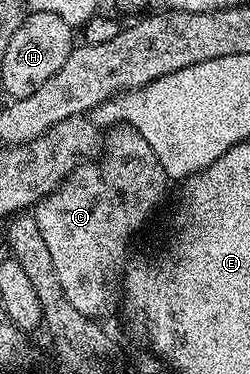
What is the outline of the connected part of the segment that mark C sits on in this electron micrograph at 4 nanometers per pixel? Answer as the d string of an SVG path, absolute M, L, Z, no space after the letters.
M115 124L108 130L111 131L108 134L106 131L101 157L79 163L52 194L42 198L33 208L37 228L41 228L41 237L49 247L49 256L53 256L53 269L57 271L65 297L73 308L77 308L77 312L81 312L81 316L96 320L103 320L114 310L116 313L121 302L121 271L128 261L127 249L131 246L131 237L150 220L151 213L158 208L169 185L161 160L157 160L157 152L149 148L141 132L126 124Z

